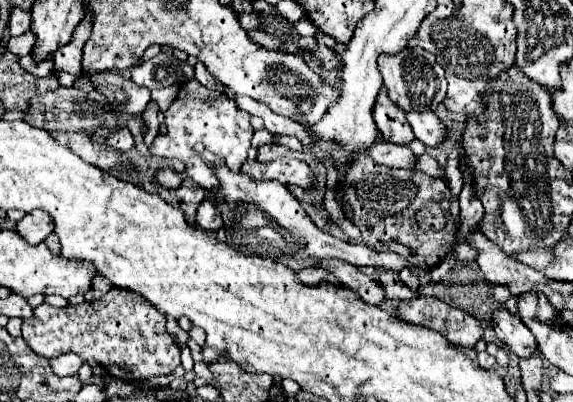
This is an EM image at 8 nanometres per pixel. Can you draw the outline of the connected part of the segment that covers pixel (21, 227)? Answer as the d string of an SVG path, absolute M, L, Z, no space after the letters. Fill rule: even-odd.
M29 212L17 222L17 232L29 242L29 244L41 244L51 232L53 232L53 220L47 216L47 212Z

